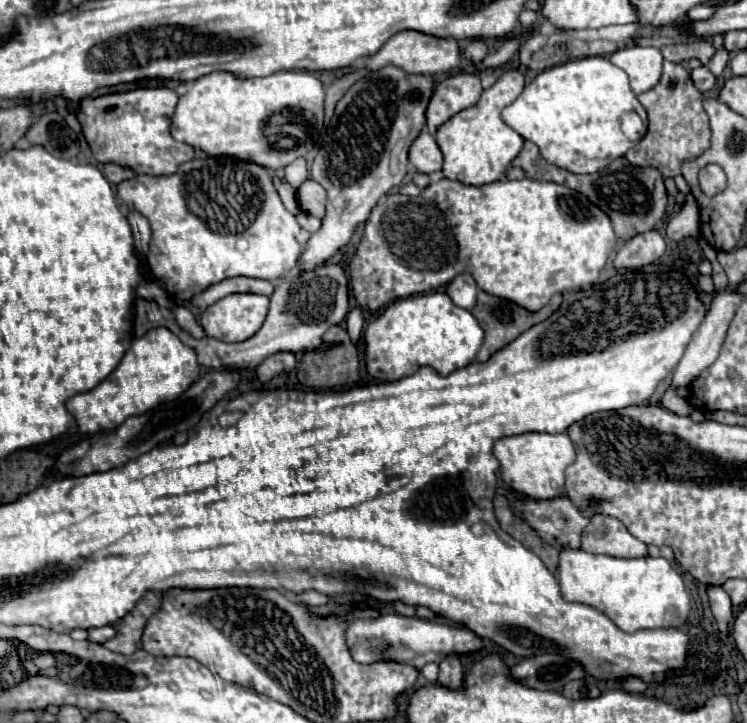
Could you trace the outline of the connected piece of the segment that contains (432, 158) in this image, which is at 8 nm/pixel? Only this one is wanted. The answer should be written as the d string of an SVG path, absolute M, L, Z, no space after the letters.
M423 129L419 133L419 137L413 141L413 145L409 149L409 161L419 173L425 173L425 175L429 175L433 171L441 171L443 157L435 143L435 137L427 129Z

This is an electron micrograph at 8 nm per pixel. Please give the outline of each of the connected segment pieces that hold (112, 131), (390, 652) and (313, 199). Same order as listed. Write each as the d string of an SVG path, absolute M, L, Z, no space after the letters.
M133 89L127 93L111 93L101 97L89 97L83 99L77 107L77 119L81 123L83 135L91 147L93 157L99 163L117 163L123 167L133 169L135 173L145 175L171 175L177 171L177 167L189 159L193 159L193 147L185 147L185 143L179 143L169 133L169 121L173 115L177 103L177 95L171 89Z
M395 613L379 615L375 619L353 619L345 629L345 645L353 661L369 665L379 661L397 661L421 669L427 661L439 663L447 653L469 653L481 649L483 641L469 629L455 629L445 623L433 623L421 617L403 617Z
M313 179L303 181L301 187L297 189L297 201L299 201L301 211L323 219L325 205L327 205L327 193L317 181L313 181Z

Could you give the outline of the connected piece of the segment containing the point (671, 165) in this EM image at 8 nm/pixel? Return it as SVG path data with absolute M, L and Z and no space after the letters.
M665 61L659 83L639 95L639 103L649 117L649 129L637 147L627 151L625 159L637 167L655 167L663 177L677 177L681 163L697 159L711 145L709 119L703 109L703 93L693 85L689 71L681 63Z

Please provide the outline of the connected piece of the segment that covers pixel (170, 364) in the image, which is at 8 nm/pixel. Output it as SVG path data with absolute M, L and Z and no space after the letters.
M157 327L131 343L117 369L103 383L91 391L73 395L67 401L67 411L75 417L83 435L95 435L99 431L115 429L127 417L143 415L163 401L177 399L197 377L199 363L195 351L183 345L169 329Z

